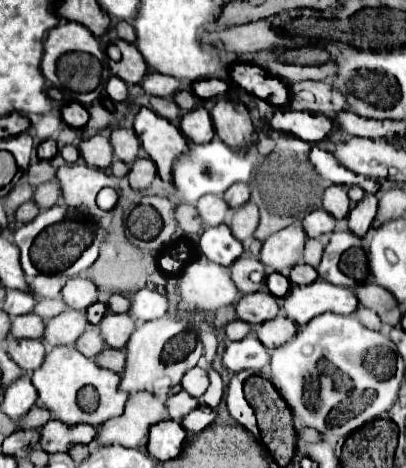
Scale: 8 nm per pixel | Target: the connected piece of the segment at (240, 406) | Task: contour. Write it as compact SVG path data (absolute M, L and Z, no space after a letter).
M243 370L239 374L235 374L229 382L229 388L227 388L227 408L229 408L229 414L245 428L249 430L255 438L259 438L259 430L257 430L257 422L255 422L255 412L253 408L249 406L249 402L245 400L243 396L243 384L245 380L251 376L253 372L249 370Z

